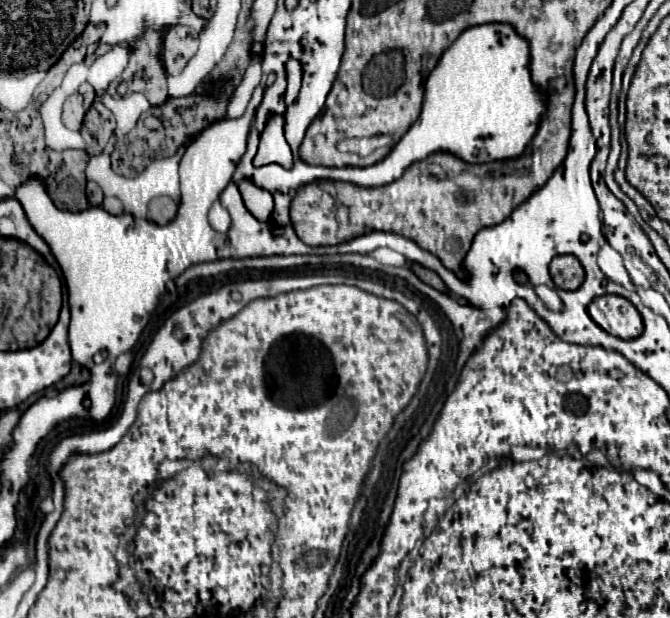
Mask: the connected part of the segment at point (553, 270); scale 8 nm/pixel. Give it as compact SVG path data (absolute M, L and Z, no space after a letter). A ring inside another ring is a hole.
M564 254L550 262L550 276L558 288L576 290L584 282L584 268L576 256Z

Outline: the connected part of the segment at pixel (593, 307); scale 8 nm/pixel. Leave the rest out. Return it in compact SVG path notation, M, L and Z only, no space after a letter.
M622 296L597 297L588 306L588 312L603 330L622 340L638 338L644 330L640 312Z

